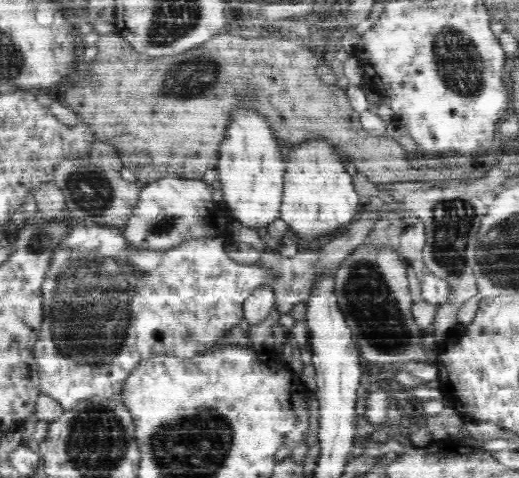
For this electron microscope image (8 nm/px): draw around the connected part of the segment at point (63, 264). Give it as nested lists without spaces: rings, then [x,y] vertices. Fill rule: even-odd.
[[[70,219],[70,228],[67,229],[66,236],[62,238],[61,244],[54,248],[50,267],[47,269],[41,285],[45,320],[41,326],[39,342],[34,344],[34,356],[37,360],[37,366],[41,370],[39,372],[41,374],[41,392],[55,398],[63,406],[63,410],[70,411],[80,400],[116,398],[123,394],[124,383],[127,382],[132,372],[144,361],[152,359],[154,355],[173,355],[182,359],[193,359],[196,356],[204,355],[205,352],[216,350],[219,348],[216,345],[217,342],[244,319],[243,305],[253,294],[253,291],[259,287],[273,287],[279,282],[279,273],[273,269],[268,269],[259,262],[258,264],[241,264],[240,261],[234,261],[228,252],[225,252],[224,245],[228,241],[224,238],[187,240],[187,242],[165,249],[163,252],[159,252],[159,250],[153,252],[151,249],[133,250],[125,238],[127,236],[123,236],[123,232],[119,228]]]

